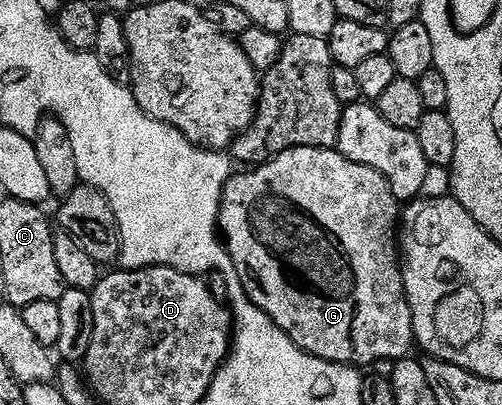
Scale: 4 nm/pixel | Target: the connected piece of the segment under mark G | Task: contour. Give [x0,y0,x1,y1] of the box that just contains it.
[218,147,415,369]

